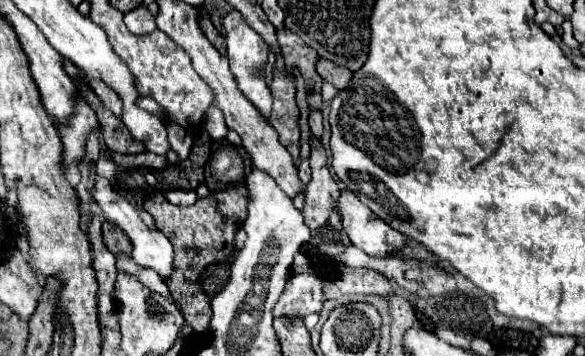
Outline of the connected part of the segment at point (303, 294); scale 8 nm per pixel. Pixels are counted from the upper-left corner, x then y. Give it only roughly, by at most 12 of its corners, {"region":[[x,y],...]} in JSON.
{"region":[[313,273],[293,275],[273,307],[275,317],[299,317],[323,307]]}

